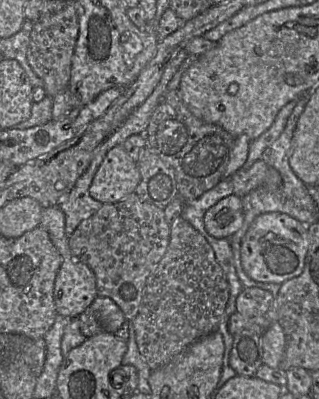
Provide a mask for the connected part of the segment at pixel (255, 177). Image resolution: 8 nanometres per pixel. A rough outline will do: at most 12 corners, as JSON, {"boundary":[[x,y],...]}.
{"boundary":[[263,160],[231,177],[240,198],[261,188],[277,189],[280,173]]}

